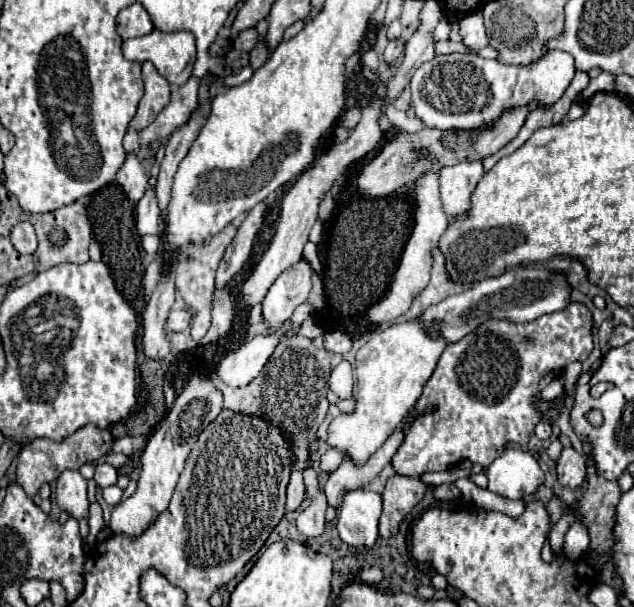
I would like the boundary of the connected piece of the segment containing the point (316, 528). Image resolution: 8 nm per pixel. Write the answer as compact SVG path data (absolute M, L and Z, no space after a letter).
M312 468L304 470L304 482L306 482L306 488L308 488L308 496L312 498L312 504L298 516L296 526L308 538L322 536L324 534L324 526L326 526L324 512L326 512L328 504L326 504L324 494L318 490L318 480L316 478L318 476L316 476L316 472Z

